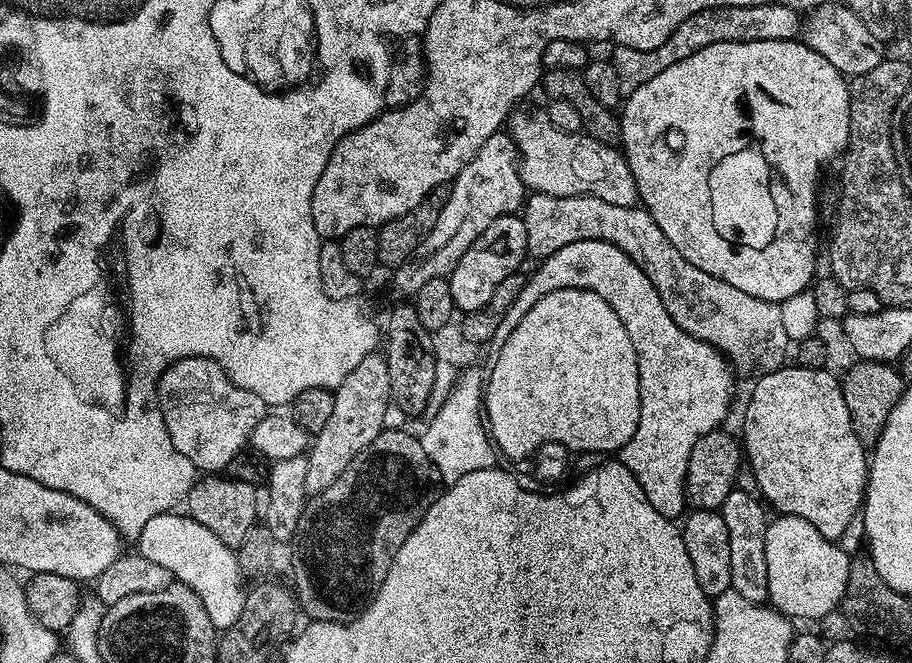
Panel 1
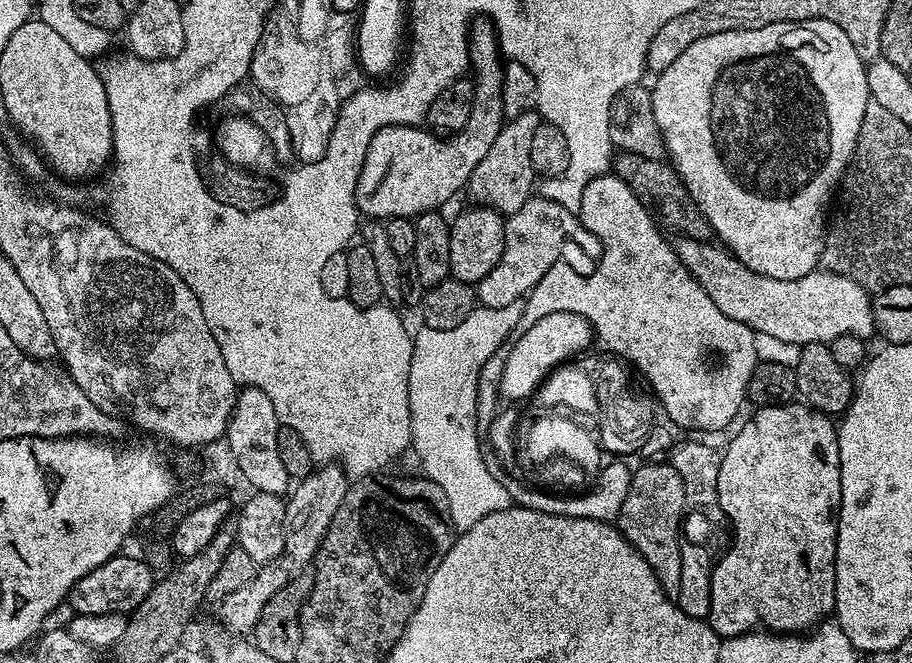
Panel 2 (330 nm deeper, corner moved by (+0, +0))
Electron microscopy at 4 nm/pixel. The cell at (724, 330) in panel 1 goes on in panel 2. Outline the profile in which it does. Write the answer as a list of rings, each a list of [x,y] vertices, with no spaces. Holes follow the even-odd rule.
[[[534,194],[522,206],[522,210],[511,213],[505,219],[502,258],[498,266],[494,266],[494,270],[490,270],[490,274],[486,274],[486,278],[475,285],[477,301],[485,309],[490,309],[510,306],[510,302],[524,300],[532,287],[540,281],[542,274],[546,274],[550,266],[558,263],[556,248],[562,247],[567,240],[581,244],[585,254],[592,258],[599,258],[604,252],[602,241],[588,231],[576,212],[558,206],[558,202],[548,200],[542,195]]]

